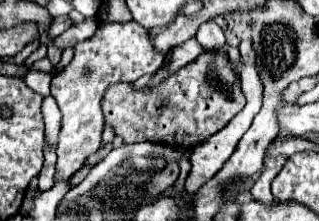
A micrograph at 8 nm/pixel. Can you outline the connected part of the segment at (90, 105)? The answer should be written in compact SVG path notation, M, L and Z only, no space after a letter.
M138 22L102 24L92 38L76 44L74 50L76 52L72 62L52 78L52 96L62 112L62 126L56 148L56 180L70 178L76 170L82 168L84 160L100 148L104 130L100 102L106 88L116 82L134 82L146 74L154 74L166 58L154 50L154 42L150 42L150 30L138 26Z

